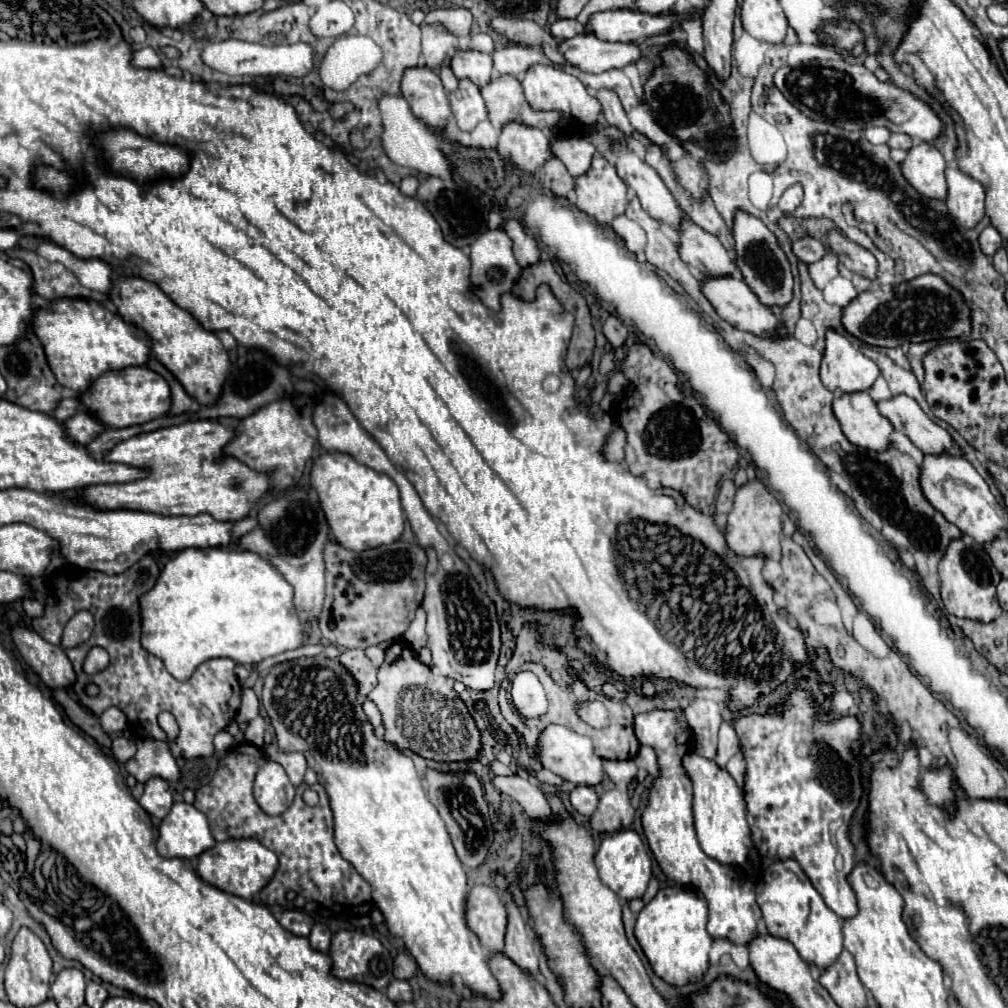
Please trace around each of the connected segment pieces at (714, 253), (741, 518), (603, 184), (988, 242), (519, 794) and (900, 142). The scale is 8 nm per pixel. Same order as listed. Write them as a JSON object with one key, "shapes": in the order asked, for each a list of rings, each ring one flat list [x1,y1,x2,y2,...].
{"shapes":[[[687,220,685,224,681,224,679,236,681,260,685,260,685,264,689,264,701,276,721,278,737,274,737,266,729,258,723,244,715,236,709,236,709,232,705,232,703,228,697,228,697,224]],[[759,480,741,486,735,494,733,510,729,512,725,526,725,540,729,550,739,556,763,554,765,558,781,560,781,512,781,504]],[[595,156,589,172,575,180,575,206,599,224,611,224,627,208,627,186,615,166,603,156]],[[987,226,987,228,981,232,981,236,979,236,981,250,983,250,985,256,989,256,989,258,997,252,997,248,1001,246,1001,242,1003,242,1003,238,1001,238,1001,234,997,232,995,226]],[[521,774,495,776,493,786,499,792,505,792,511,798,515,798,523,806,523,810,527,812,529,818,545,820,551,816,551,810,549,810,549,804,545,800,543,792,535,784,531,784,527,776,521,776]],[[891,134,891,138,889,138,889,148,901,148,901,150,909,150,911,146,913,146,913,140,911,140,911,136,907,136,907,134]]]}

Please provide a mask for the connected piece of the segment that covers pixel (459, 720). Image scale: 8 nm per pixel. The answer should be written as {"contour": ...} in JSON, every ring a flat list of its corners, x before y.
{"contour":[[395,642,385,650,385,664,379,668,377,678,379,678,379,684,367,694,367,698,375,702,383,714,383,726,387,728,385,740,389,740,399,750,413,750,419,756,431,758,431,760,453,762,453,760,477,758,481,736,465,704,453,692,453,680,445,680,443,676,433,676,429,666,419,662,415,652,405,642]]}

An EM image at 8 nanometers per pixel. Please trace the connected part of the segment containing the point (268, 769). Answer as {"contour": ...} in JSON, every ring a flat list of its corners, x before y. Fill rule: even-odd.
{"contour":[[267,760,255,776,255,800,263,812,277,816,285,812,295,796,295,786,289,782,281,764]]}

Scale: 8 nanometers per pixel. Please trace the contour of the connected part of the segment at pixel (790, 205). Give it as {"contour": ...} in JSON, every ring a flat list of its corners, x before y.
{"contour":[[795,184,795,186,791,186,791,188,787,188,787,190,783,192,777,208,779,208,783,214,791,214,791,212,795,212,795,208,801,204,801,200,803,200,803,188,801,188,799,184]]}

